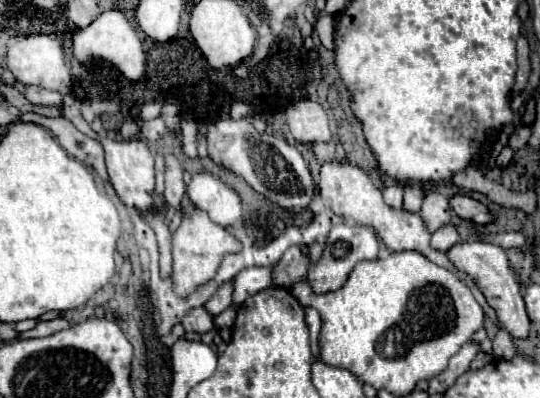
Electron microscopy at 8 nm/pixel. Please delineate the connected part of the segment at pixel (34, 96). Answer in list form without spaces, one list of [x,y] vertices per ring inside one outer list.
[[[25,87],[25,99],[33,105],[61,105],[63,97],[55,91],[47,91],[43,87]]]

